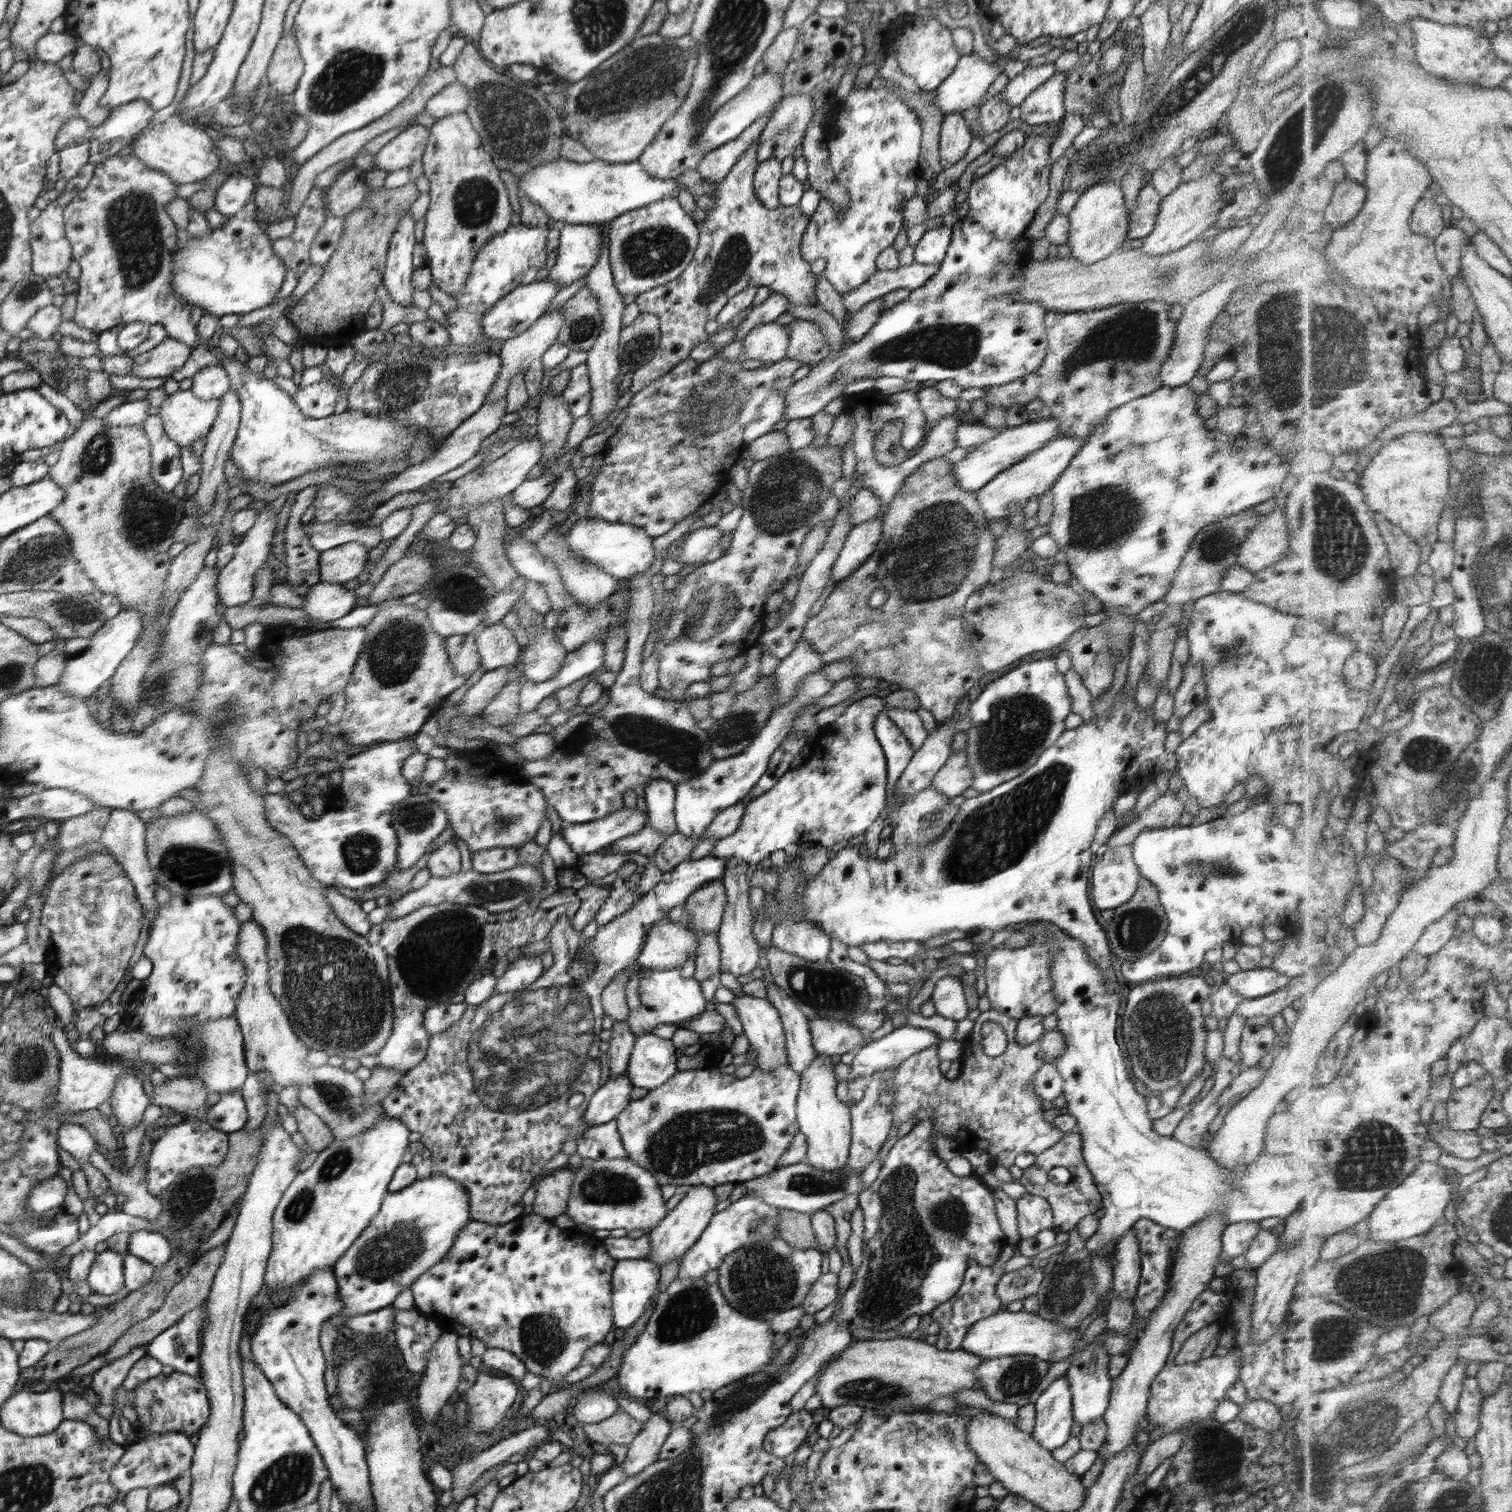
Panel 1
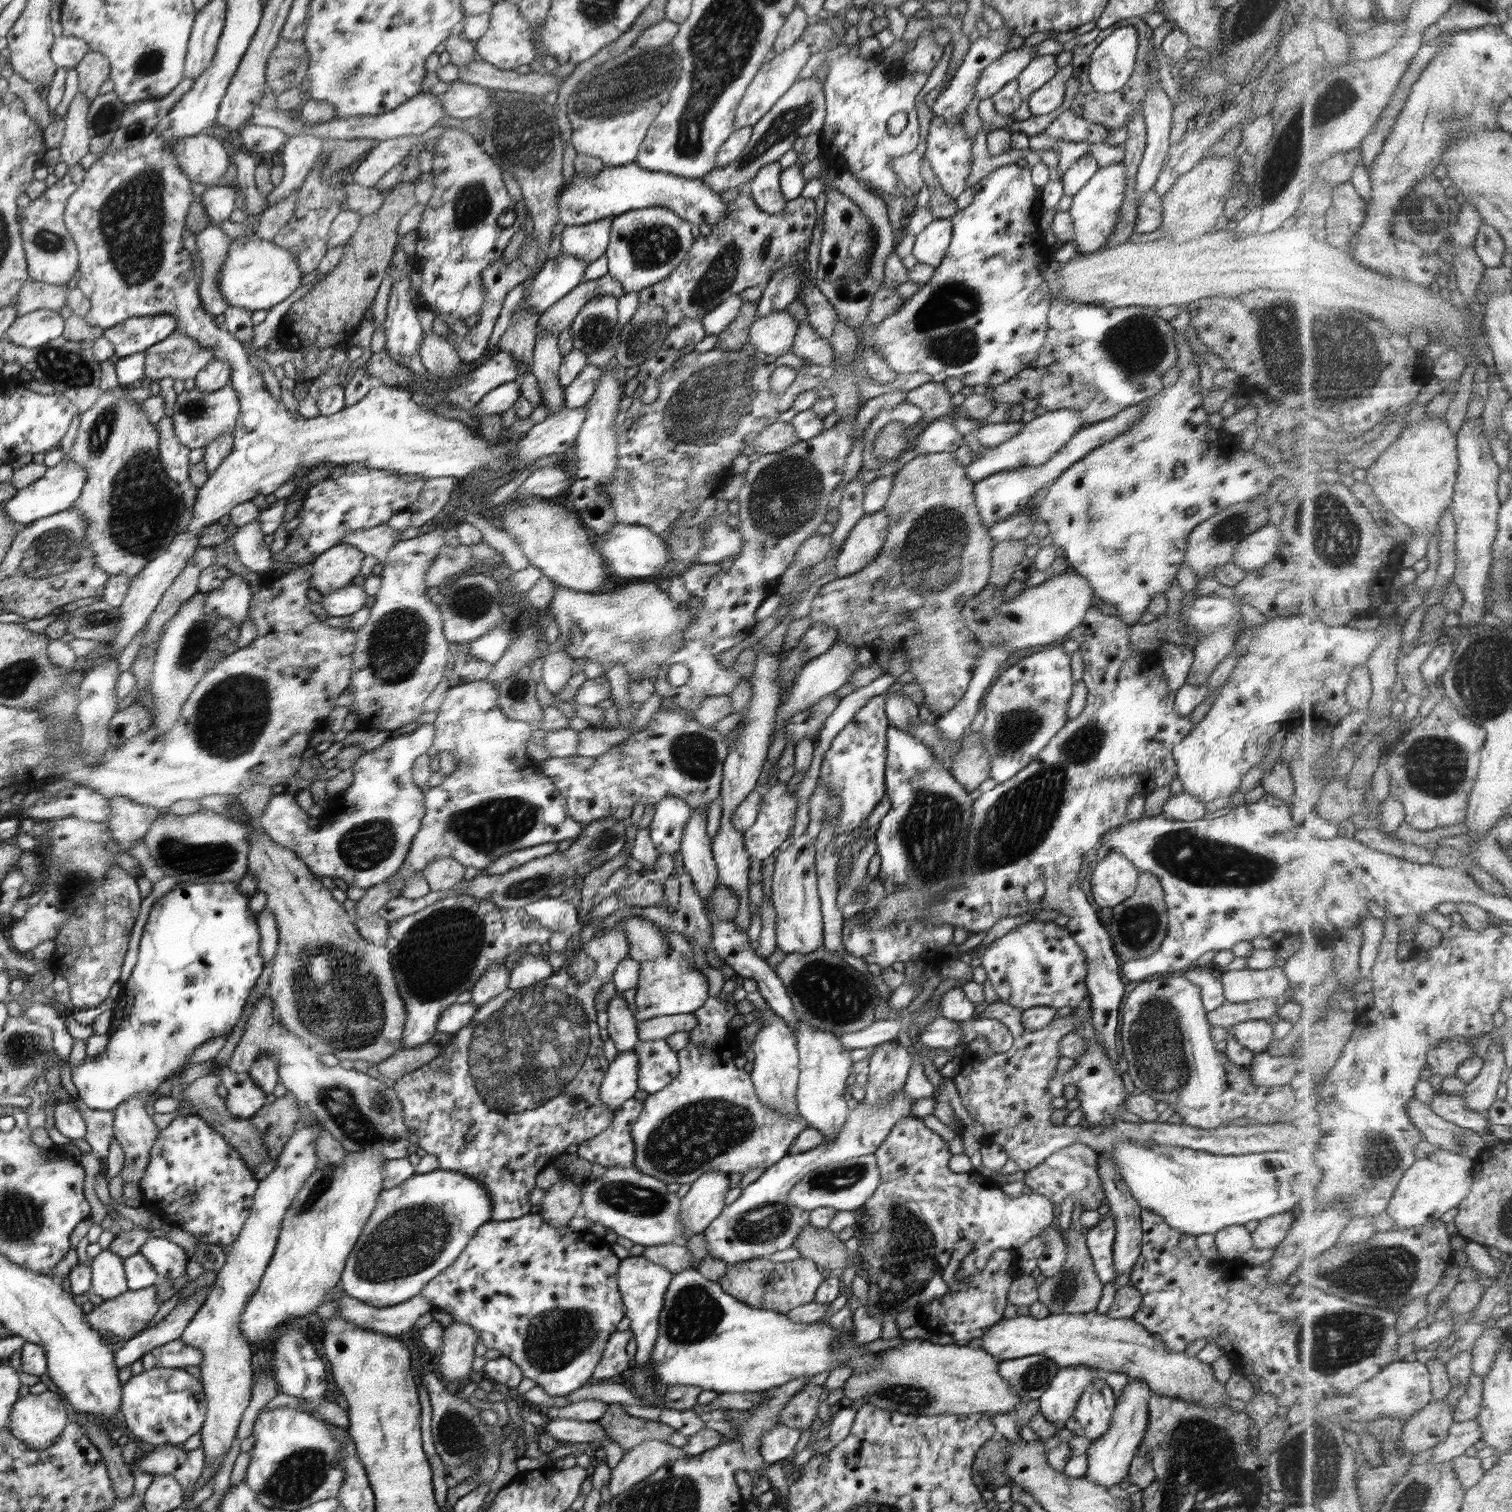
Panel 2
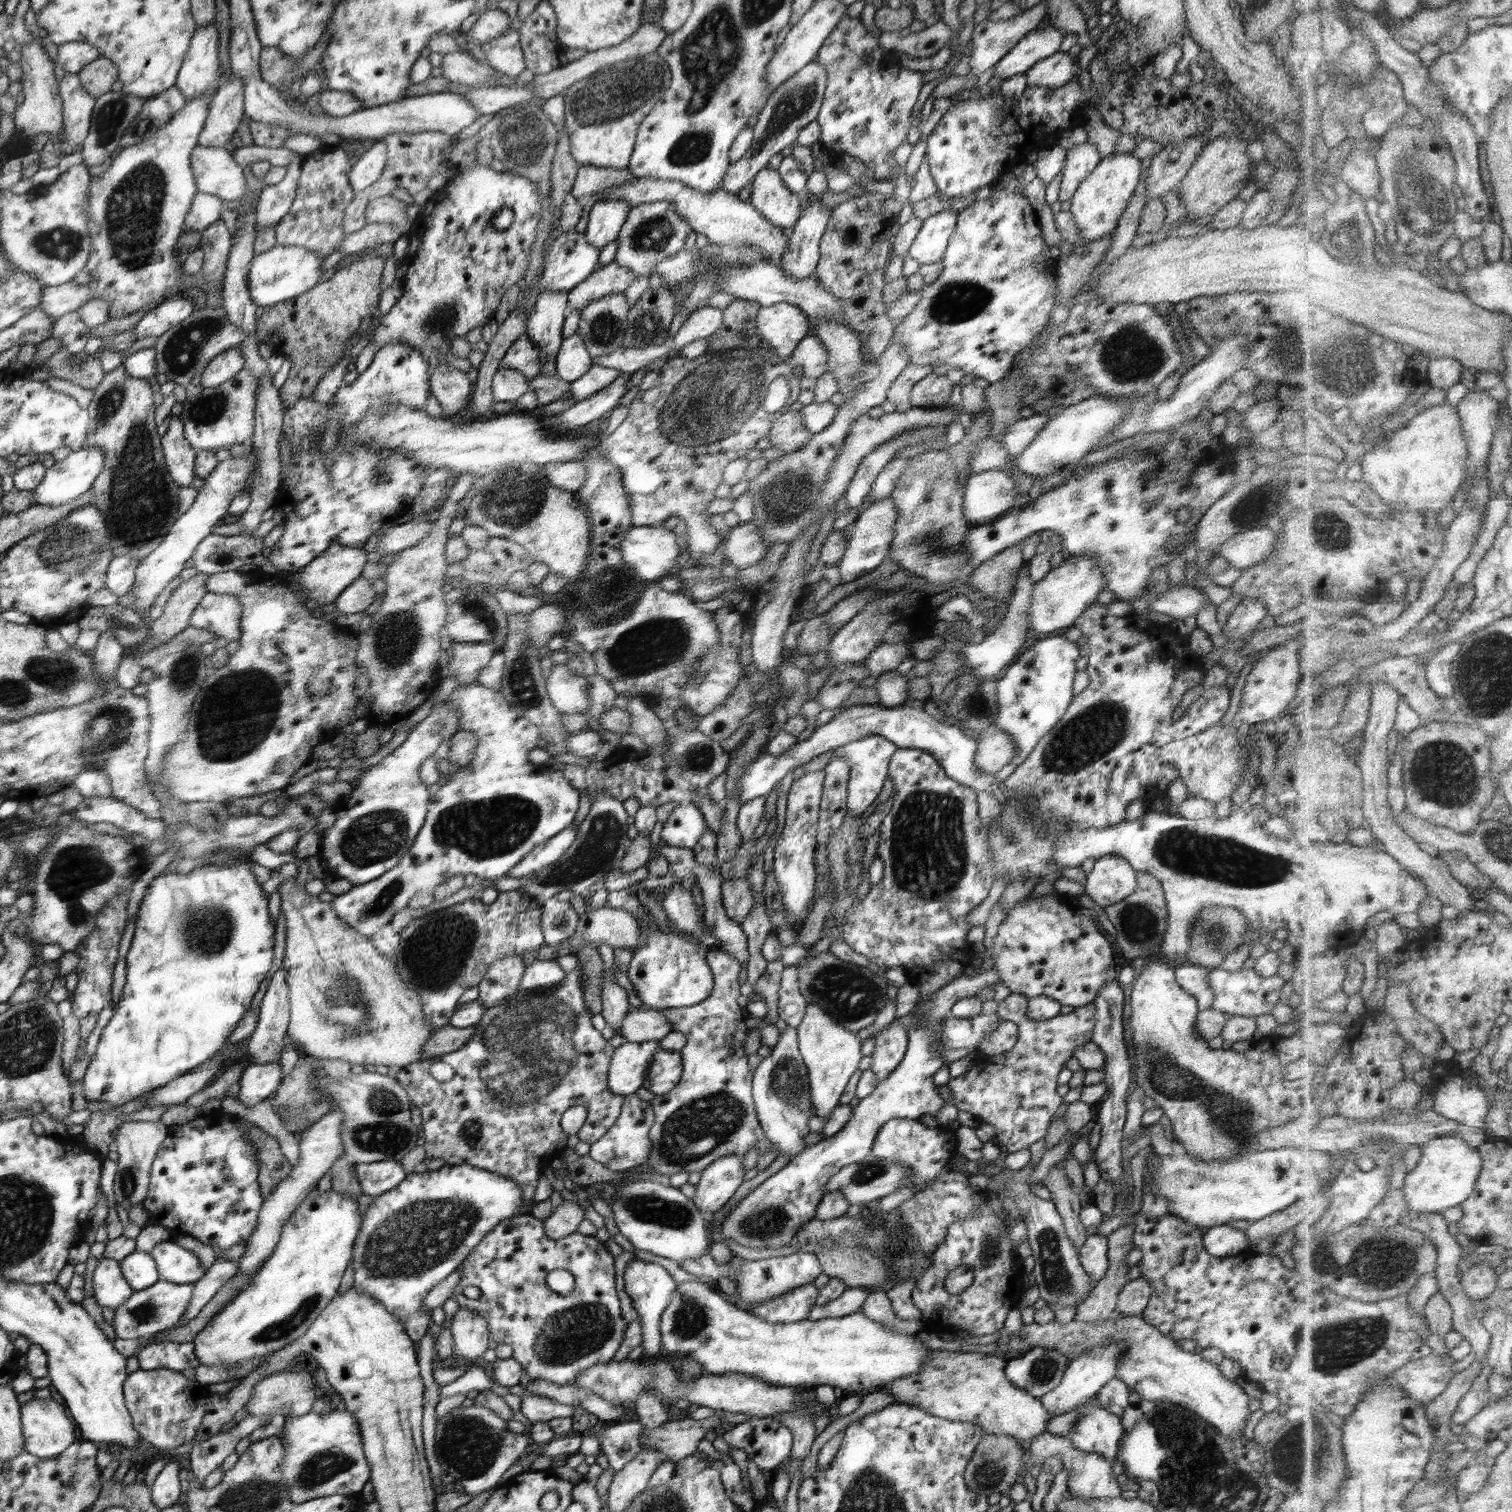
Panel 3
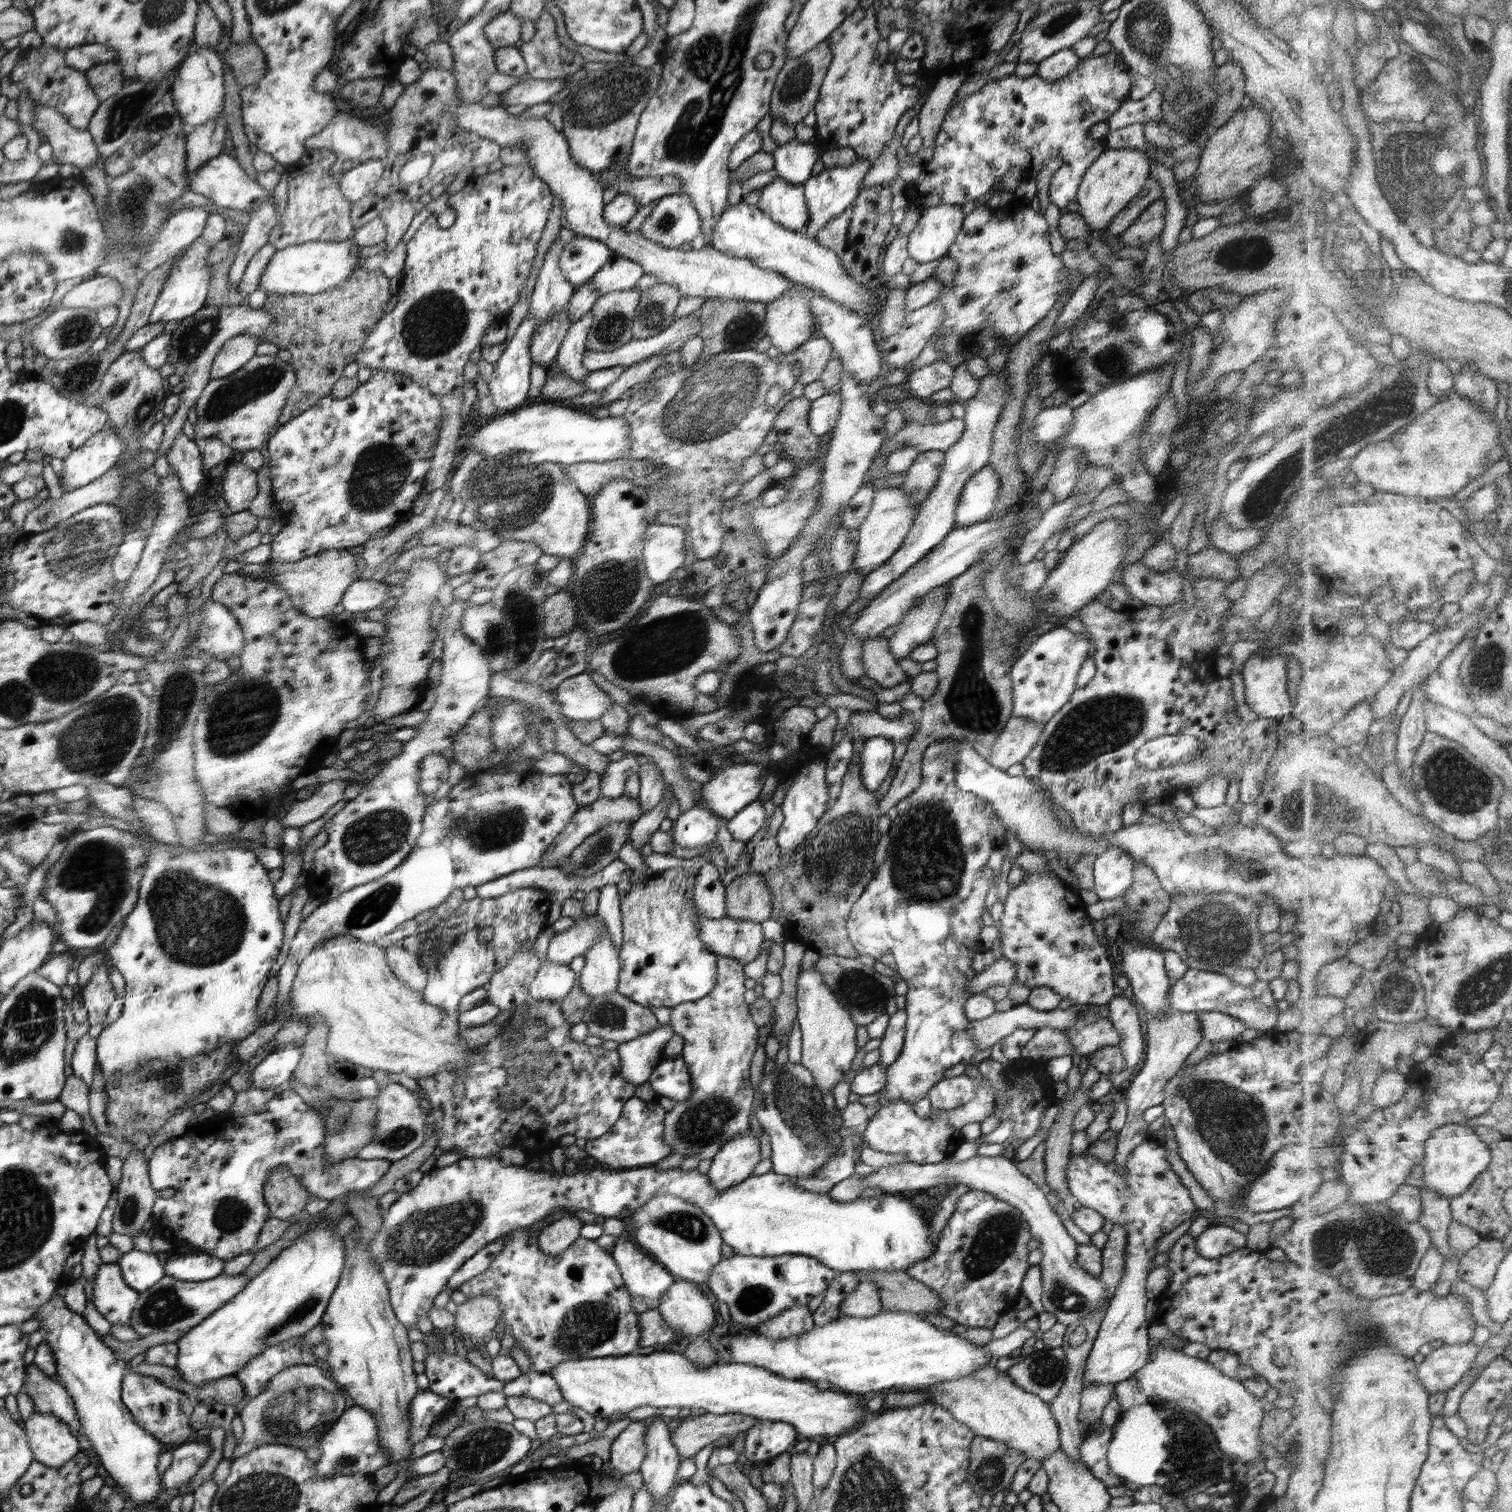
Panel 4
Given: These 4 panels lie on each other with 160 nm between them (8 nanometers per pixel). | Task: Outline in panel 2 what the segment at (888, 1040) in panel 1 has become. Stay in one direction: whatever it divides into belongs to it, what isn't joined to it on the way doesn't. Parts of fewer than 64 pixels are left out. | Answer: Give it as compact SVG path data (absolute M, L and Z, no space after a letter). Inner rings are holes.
M939 1016L919 1033L924 1050L928 1047L939 1049L955 1048L961 1043L961 1025L957 1021Z

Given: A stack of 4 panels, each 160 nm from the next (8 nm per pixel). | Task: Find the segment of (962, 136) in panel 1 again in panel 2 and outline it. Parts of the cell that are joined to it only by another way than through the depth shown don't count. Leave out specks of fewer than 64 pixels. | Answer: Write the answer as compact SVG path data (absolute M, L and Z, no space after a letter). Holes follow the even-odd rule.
M1004 24L1003 27L1001 26L998 29L990 29L988 36L980 36L978 40L971 43L966 56L964 56L959 67L955 70L955 74L952 76L949 85L939 95L930 98L929 105L932 112L941 116L949 125L962 125L962 119L958 119L957 116L972 102L980 73L989 64L1000 59L1006 53L1008 41L1014 33L1012 28Z

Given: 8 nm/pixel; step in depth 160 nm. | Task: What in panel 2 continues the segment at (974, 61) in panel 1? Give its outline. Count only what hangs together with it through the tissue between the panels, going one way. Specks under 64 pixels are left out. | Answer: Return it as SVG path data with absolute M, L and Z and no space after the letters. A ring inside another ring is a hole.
M1035 46L1020 47L1017 50L1006 52L1000 59L989 64L980 73L975 86L975 96L978 96L980 100L991 98L1008 82L1019 77L1019 74L1034 59L1034 53L1036 53Z

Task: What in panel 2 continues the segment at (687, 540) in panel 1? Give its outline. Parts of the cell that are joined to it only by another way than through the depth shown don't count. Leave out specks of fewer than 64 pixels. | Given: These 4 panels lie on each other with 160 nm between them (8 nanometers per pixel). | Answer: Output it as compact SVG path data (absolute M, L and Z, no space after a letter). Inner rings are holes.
M718 519L710 521L710 529L704 535L704 547L699 552L699 562L716 566L726 558L734 559L742 548L742 534L735 528L722 524Z

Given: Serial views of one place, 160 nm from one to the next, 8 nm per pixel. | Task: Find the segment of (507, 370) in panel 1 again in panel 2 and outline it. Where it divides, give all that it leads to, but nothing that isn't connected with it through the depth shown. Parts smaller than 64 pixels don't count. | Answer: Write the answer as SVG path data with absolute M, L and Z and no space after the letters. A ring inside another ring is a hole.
M610 273L602 278L582 281L576 285L564 298L541 312L538 319L537 332L552 331L555 335L570 328L576 315L591 299L601 294L610 294L620 298L625 293L622 283L618 282Z

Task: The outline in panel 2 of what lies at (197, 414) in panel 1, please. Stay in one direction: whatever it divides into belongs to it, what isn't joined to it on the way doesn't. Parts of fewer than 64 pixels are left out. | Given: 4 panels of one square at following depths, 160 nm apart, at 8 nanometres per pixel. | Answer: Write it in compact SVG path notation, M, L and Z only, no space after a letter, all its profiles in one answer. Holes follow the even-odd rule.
M229 382L226 387L216 392L204 392L196 388L190 391L184 390L176 398L174 414L172 414L171 418L174 422L176 438L179 438L184 446L198 449L205 448L209 442L222 437L224 434L232 433L239 416L239 394L234 392L234 387Z

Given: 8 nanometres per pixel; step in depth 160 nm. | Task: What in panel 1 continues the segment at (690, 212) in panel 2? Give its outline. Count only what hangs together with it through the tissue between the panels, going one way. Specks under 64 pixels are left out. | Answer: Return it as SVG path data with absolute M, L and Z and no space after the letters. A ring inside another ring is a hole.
M562 157L535 166L519 176L519 194L539 204L551 222L562 220L568 224L605 224L621 214L656 204L669 196L677 197L681 187L671 178L656 178L638 162L610 164L595 159L578 164Z

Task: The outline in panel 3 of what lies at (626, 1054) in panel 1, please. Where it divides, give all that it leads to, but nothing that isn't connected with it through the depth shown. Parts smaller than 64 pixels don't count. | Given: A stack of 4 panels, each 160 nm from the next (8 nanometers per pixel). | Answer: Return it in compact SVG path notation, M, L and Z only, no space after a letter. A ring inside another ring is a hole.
M603 974L601 982L601 1016L606 1020L608 1026L611 1026L616 1034L619 1034L619 1025L624 1020L625 1014L632 1008L629 1004L626 989L624 989L612 975Z

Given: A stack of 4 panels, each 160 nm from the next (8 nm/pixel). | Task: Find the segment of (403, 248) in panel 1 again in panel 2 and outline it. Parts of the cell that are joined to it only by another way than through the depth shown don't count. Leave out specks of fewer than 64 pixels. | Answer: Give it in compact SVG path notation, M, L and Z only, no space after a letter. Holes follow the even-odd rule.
M395 251L394 256L391 258L392 264L390 265L390 272L393 276L393 287L391 288L390 296L387 302L387 315L382 323L383 330L385 331L385 348L396 364L404 365L402 358L404 356L416 355L419 352L420 345L423 341L422 327L420 327L420 320L418 319L419 305L416 307L410 305L410 279L404 275L406 260L410 259L404 251Z

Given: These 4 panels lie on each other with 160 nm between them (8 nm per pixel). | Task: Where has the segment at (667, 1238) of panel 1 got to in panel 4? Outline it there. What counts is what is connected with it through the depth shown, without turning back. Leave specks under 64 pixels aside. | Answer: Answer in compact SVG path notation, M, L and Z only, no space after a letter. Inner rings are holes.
M748 1129L721 1146L712 1158L707 1175L718 1190L726 1190L752 1175L760 1160L759 1138Z

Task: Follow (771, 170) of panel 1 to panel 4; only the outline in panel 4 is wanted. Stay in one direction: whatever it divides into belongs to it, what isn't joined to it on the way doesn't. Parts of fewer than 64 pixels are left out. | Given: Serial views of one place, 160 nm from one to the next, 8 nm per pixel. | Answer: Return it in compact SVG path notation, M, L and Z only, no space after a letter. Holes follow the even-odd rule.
M777 176L760 190L757 207L788 230L806 230L809 212L802 184L790 184Z

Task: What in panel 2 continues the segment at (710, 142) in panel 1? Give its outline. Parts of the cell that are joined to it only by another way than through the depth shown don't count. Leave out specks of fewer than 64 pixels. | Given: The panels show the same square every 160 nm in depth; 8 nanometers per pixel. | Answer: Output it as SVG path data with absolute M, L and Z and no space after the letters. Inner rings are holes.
M800 39L794 46L777 54L773 60L762 63L756 76L742 97L735 112L733 130L753 127L773 106L774 103L800 78L801 70L811 58L810 46Z

